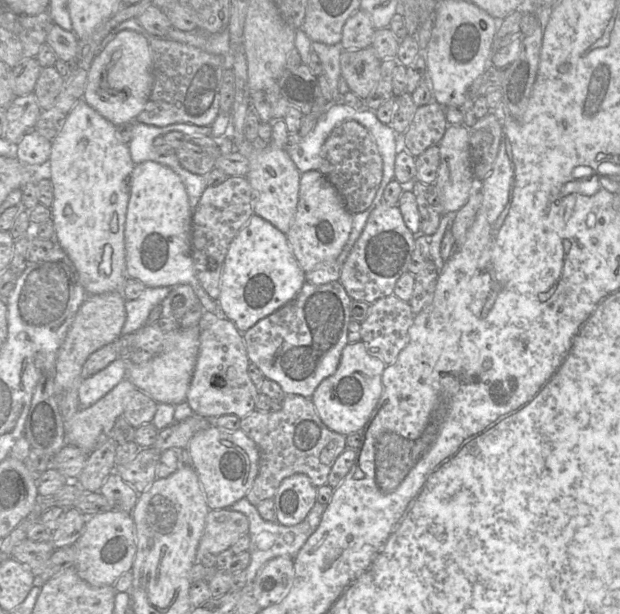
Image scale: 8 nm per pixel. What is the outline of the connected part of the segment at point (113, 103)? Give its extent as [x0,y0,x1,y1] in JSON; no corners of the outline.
[84,30,153,126]

